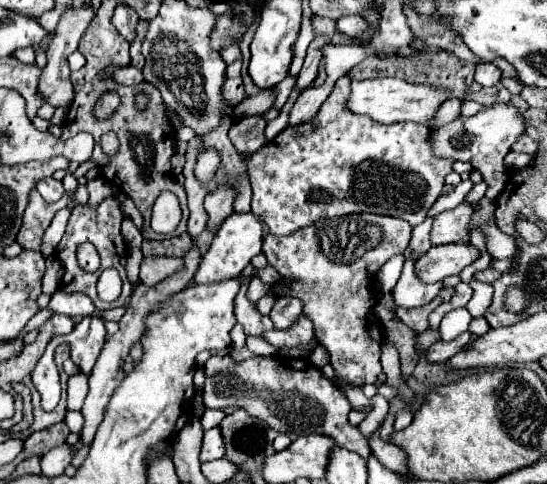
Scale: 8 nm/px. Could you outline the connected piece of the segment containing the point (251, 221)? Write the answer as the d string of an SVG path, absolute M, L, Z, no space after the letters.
M234 211L230 217L224 219L218 233L214 235L208 253L200 261L200 267L198 267L198 271L194 275L194 281L196 283L212 283L212 281L238 277L240 271L250 263L250 259L260 253L262 231L264 231L262 217L254 215L252 211L248 211L248 213L236 213Z

